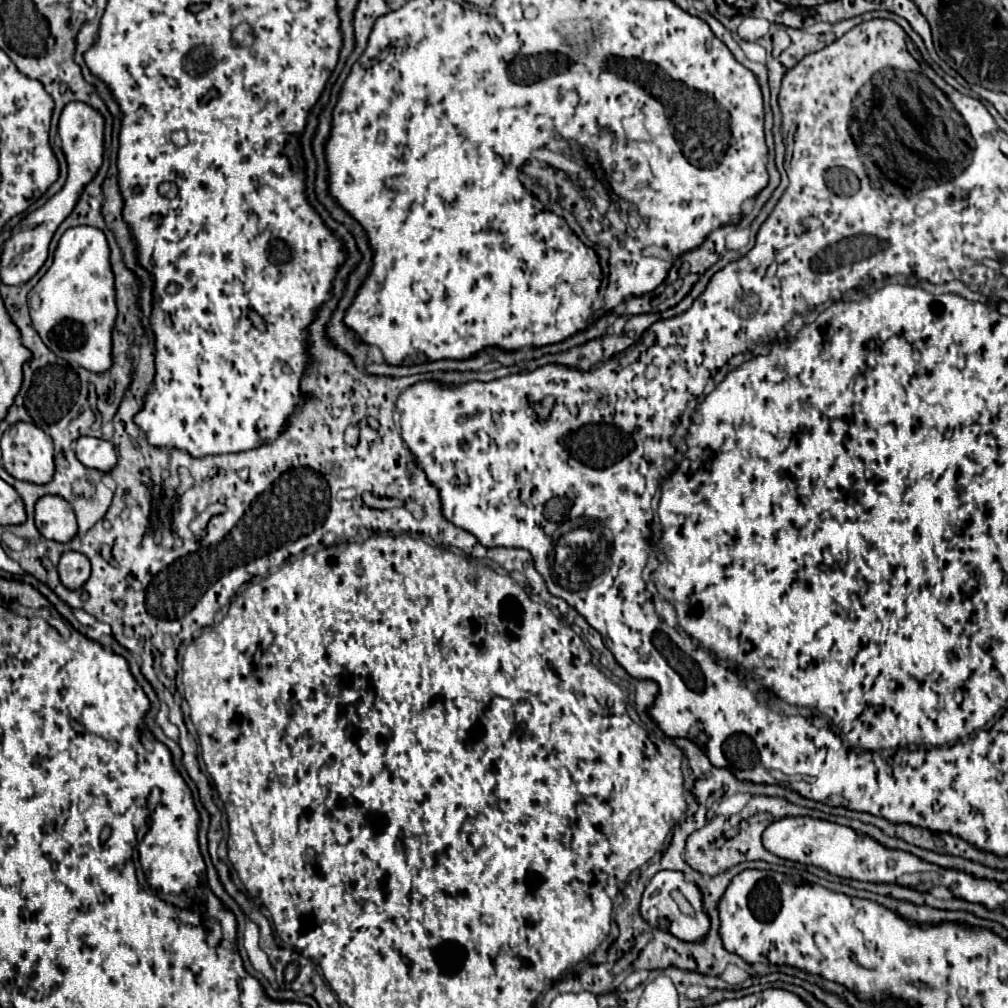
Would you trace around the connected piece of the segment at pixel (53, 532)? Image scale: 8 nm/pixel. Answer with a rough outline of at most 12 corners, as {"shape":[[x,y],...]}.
{"shape":[[60,496],[36,502],[44,538],[70,542],[78,534],[74,510]]}

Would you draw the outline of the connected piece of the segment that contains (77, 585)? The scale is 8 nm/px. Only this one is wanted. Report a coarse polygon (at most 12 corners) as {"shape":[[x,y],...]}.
{"shape":[[66,552],[58,574],[66,588],[80,590],[90,578],[90,562]]}

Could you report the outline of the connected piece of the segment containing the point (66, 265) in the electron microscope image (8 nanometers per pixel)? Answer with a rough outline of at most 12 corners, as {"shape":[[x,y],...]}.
{"shape":[[68,228],[28,294],[60,358],[112,366],[118,306],[102,230]]}

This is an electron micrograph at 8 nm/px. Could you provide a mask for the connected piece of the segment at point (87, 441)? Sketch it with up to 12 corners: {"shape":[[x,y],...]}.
{"shape":[[82,436],[76,456],[102,474],[118,460],[112,442]]}

